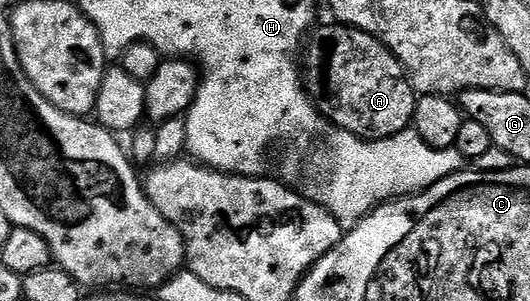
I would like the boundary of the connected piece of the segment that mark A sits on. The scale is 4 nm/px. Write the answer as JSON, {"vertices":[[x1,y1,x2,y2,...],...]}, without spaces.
{"vertices":[[336,21,330,24,330,27,317,25,310,30,299,59,305,91,310,101,317,106,318,113,333,126,358,135,360,139,390,139,392,135,410,130,418,96,401,62,374,35,369,35,357,27,346,27]]}

